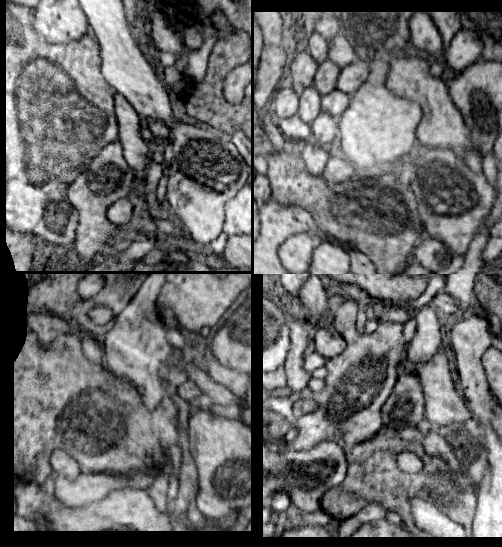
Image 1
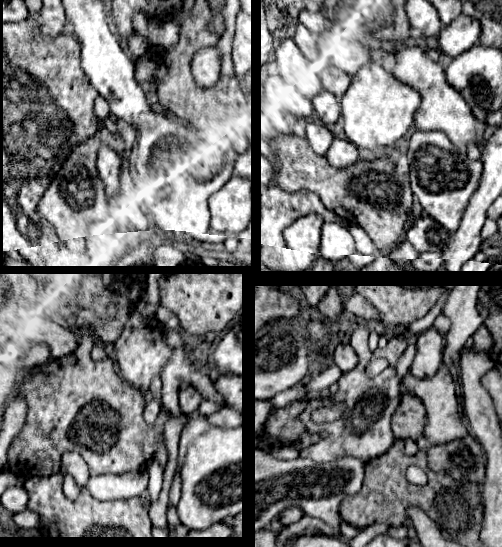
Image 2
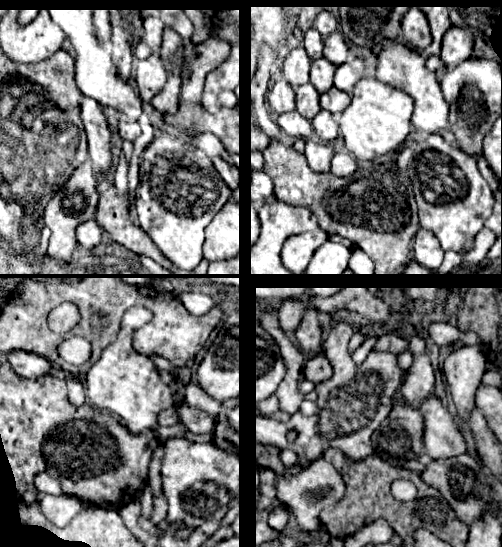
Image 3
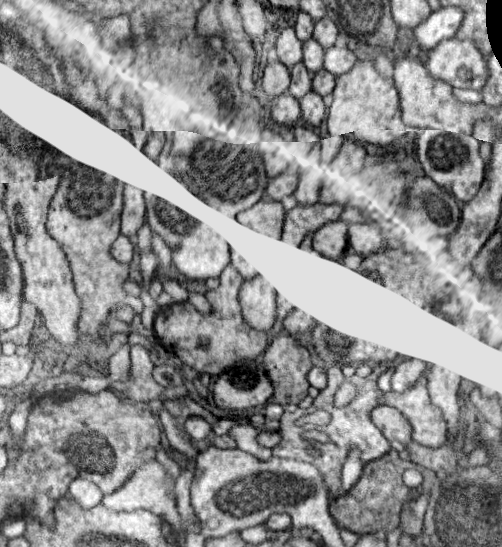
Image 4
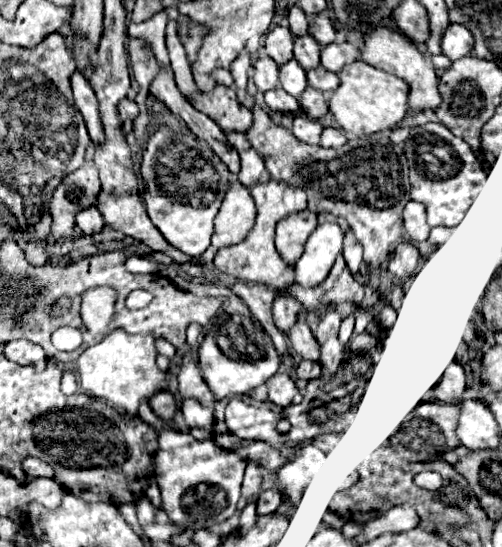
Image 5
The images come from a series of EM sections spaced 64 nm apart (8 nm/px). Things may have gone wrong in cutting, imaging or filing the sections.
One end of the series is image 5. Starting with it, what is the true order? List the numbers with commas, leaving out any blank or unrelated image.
5, 3, 1, 2, 4

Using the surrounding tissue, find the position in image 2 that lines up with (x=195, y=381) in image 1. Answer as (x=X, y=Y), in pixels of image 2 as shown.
(x=196, y=390)

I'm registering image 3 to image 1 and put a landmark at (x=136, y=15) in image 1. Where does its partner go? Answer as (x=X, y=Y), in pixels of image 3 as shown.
(x=109, y=14)

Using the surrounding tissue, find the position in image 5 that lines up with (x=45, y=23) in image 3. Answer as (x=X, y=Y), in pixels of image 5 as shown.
(x=38, y=3)

